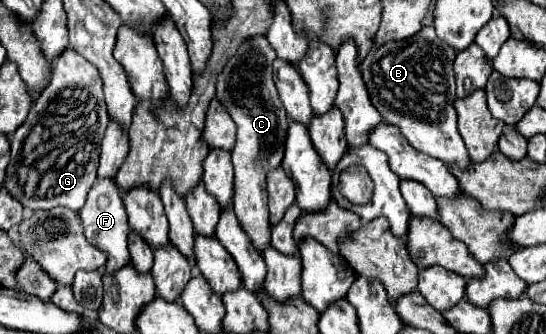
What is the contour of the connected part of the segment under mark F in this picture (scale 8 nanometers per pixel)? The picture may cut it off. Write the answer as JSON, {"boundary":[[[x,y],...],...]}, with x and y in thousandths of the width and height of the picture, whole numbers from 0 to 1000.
{"boundary":[[[201,530],[201,542],[176,542],[161,578],[161,602],[147,632],[150,668],[154,668],[154,698],[158,716],[179,740],[190,746],[198,757],[198,787],[194,787],[194,811],[205,817],[220,799],[227,799],[238,781],[238,757],[234,757],[234,650],[231,650],[231,626],[220,590],[220,560],[212,554],[209,530]]]}

